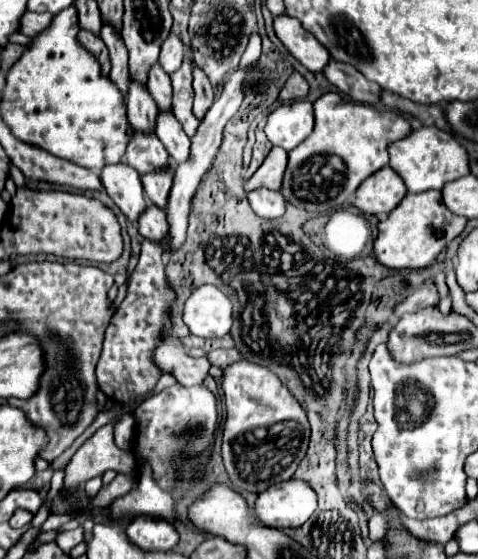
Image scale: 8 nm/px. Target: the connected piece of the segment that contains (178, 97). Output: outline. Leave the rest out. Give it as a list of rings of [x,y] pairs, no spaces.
[[[191,53],[185,57],[179,71],[171,75],[173,83],[173,109],[177,119],[183,123],[183,127],[197,127],[199,119],[195,119],[191,105],[193,105],[193,87],[191,87]]]

